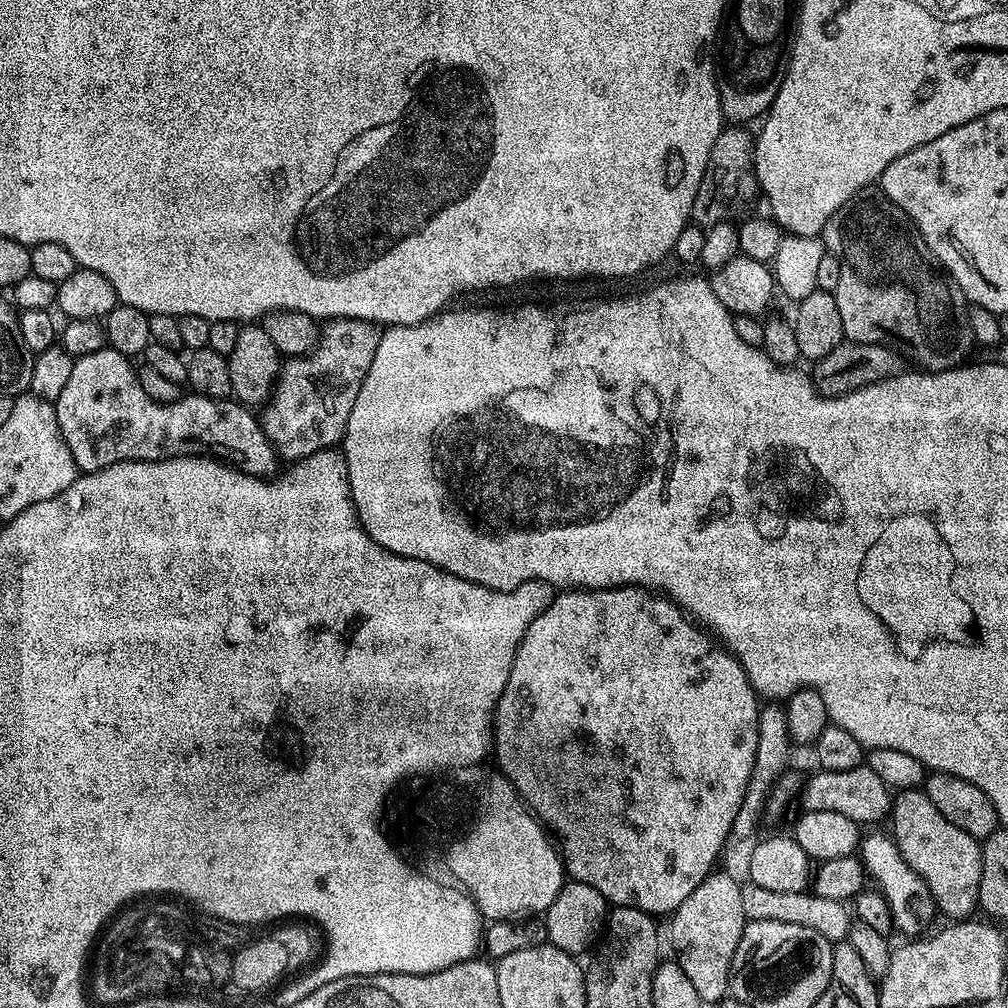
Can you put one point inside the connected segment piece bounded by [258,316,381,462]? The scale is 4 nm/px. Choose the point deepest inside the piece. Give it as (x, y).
(309, 407)

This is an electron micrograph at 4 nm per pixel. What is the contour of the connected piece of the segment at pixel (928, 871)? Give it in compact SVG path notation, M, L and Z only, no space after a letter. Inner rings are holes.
M906 788L895 793L892 801L890 835L902 858L920 876L932 896L935 911L952 922L963 922L977 911L982 882L982 844L966 830L954 826L930 802L920 788Z

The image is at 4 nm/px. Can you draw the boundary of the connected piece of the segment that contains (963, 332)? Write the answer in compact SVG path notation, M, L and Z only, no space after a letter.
M869 186L854 194L826 222L822 233L824 247L840 259L842 274L835 290L838 315L842 318L844 340L854 344L885 344L913 365L929 372L946 372L961 367L967 354L974 348L970 323L967 322L969 305L952 277L936 263L931 250L901 208L894 206L879 187Z

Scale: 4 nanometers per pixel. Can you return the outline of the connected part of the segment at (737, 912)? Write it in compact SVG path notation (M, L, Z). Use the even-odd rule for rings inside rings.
M723 870L713 871L670 916L672 948L676 951L674 959L698 989L698 998L702 998L708 1006L714 1006L730 992L732 959L746 923L742 914L740 885L733 875Z

